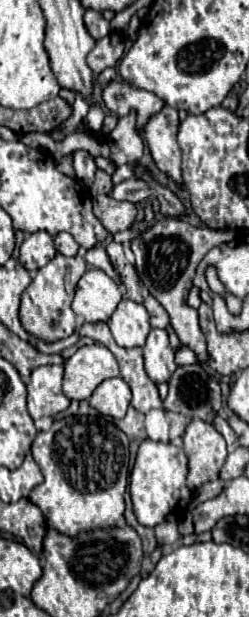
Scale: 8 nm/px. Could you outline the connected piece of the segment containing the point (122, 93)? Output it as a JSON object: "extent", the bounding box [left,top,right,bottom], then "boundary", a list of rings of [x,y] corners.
{"extent":[104,80,164,134],"boundary":[[[114,80],[108,84],[108,88],[104,90],[104,102],[110,110],[110,116],[106,116],[104,120],[104,134],[114,130],[114,126],[118,124],[118,120],[122,116],[126,116],[130,110],[136,110],[138,112],[138,130],[148,122],[148,118],[156,112],[160,112],[160,108],[164,106],[164,102],[146,92],[146,90],[138,90],[138,88],[132,88],[128,86],[126,82],[120,82],[120,80]]]}

